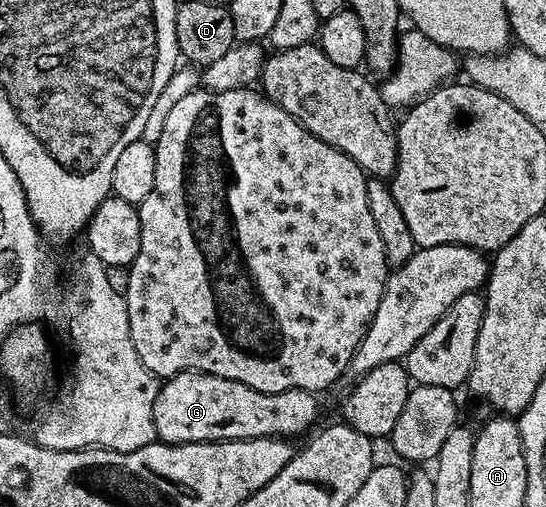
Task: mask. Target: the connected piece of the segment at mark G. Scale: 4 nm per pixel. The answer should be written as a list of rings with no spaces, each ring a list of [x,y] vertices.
[[[187,370],[161,385],[154,400],[154,428],[157,439],[170,444],[229,442],[239,438],[292,440],[315,420],[316,398],[311,390],[267,394],[222,376]]]

